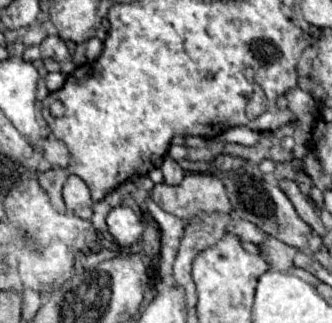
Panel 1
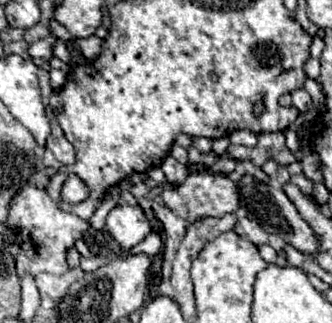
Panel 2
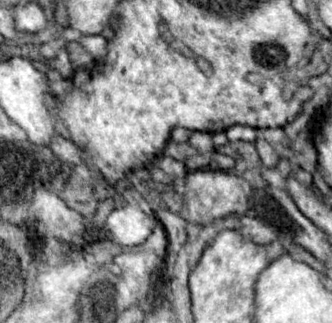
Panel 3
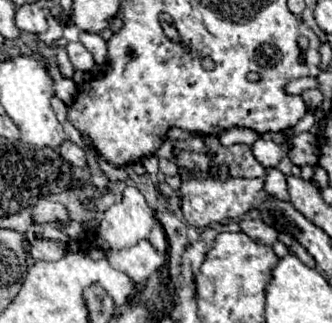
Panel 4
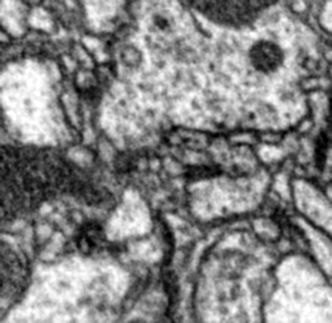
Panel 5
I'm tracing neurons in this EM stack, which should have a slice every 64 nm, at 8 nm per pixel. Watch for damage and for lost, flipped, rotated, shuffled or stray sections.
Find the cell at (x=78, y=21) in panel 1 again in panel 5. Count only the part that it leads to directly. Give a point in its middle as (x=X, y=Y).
(x=105, y=12)

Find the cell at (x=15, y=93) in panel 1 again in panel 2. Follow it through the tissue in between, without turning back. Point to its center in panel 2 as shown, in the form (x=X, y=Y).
(x=15, y=80)

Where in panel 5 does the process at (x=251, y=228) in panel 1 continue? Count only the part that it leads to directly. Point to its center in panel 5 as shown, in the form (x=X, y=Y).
(x=267, y=228)

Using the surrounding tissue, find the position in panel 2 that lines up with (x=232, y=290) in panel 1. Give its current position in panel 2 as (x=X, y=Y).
(x=230, y=287)

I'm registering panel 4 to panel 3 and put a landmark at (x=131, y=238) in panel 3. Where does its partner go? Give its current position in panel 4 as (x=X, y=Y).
(x=128, y=237)

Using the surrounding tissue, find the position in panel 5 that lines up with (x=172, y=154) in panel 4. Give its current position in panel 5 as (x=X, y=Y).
(x=177, y=153)

